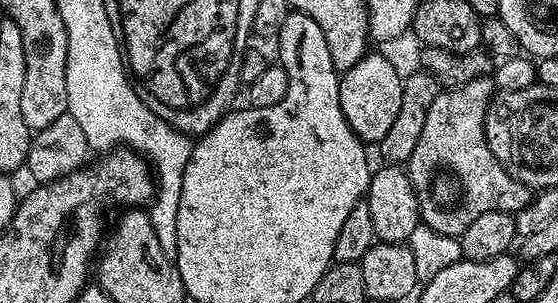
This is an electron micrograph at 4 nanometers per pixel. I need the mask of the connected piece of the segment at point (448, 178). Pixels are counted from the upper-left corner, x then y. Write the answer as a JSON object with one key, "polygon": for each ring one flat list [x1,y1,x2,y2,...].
{"polygon":[[489,77,463,86,443,89,428,108,424,132,408,163,408,173,418,197,420,222,444,236,458,238,484,212,517,212,530,203,530,187,520,184,492,156,486,139,486,113,492,101]]}

